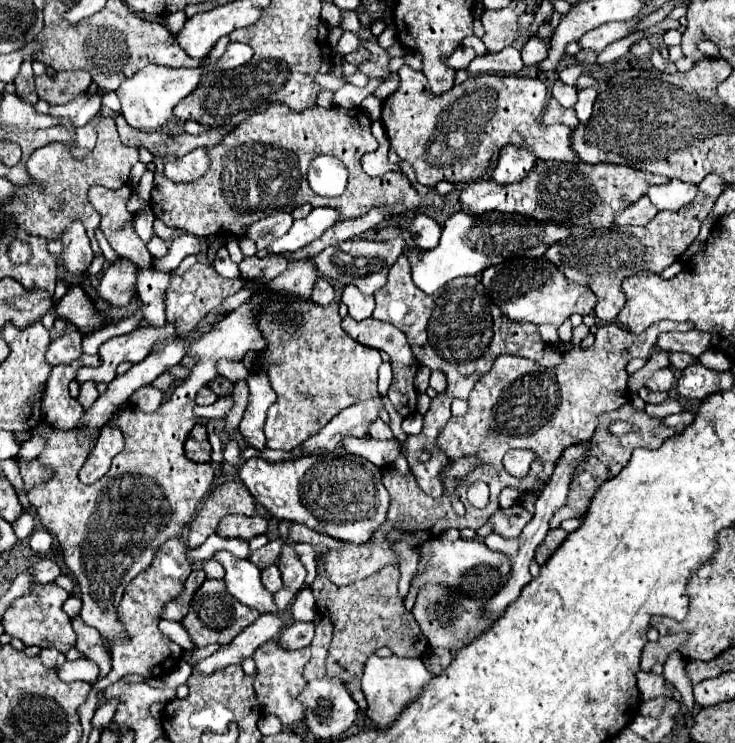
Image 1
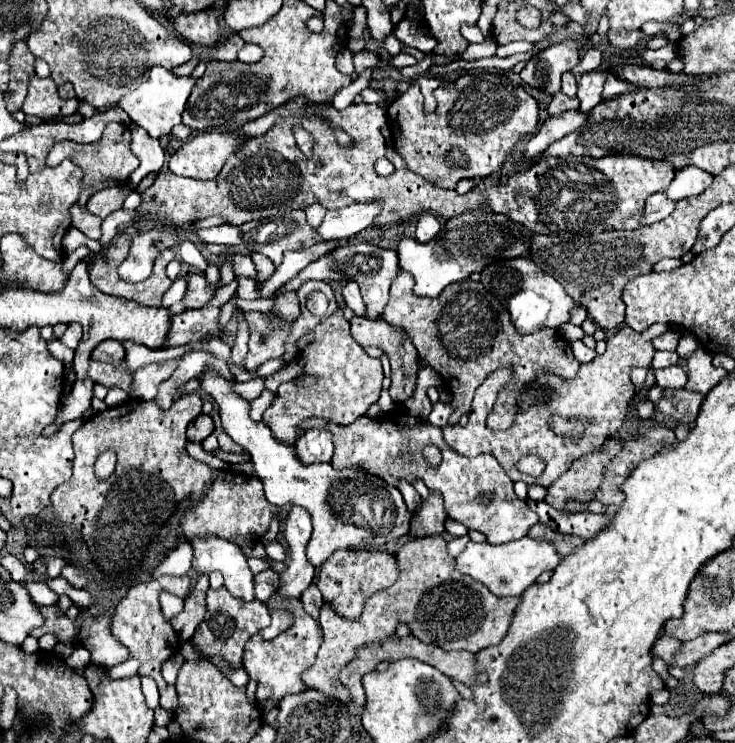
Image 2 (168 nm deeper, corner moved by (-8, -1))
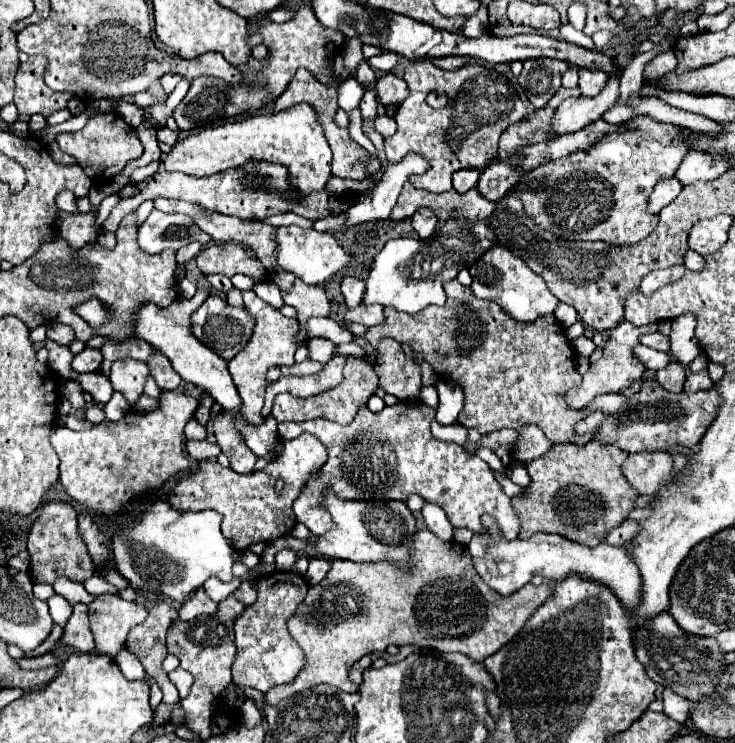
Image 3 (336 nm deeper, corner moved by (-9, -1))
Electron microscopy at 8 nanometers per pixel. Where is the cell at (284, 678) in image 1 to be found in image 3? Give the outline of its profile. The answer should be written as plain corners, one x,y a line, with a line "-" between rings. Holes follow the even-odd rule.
276,571
272,575
258,577
254,581
258,589
258,601
234,621
236,647
238,655
232,665
232,679
240,687
254,687
262,693
276,685
292,683
300,669
306,665
304,651
296,643
296,639
288,633
288,617
296,613
298,605
304,601
308,593
308,583
304,577
290,571

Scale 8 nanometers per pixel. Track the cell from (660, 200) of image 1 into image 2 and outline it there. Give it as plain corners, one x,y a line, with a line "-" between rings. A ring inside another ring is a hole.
687,165
683,169
679,169
675,173
675,179
671,181
671,185
667,187
667,197
671,197
673,201
679,201
683,197
691,197
691,195
699,195
703,193
709,185
713,183
713,175
697,169
693,165

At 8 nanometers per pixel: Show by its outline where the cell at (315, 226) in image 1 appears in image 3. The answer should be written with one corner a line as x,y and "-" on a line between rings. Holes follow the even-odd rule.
416,153
406,155
402,163
394,163
386,167
378,185
368,193
366,199
358,201
346,211
346,221
338,229
348,229
348,227
354,227
366,221
388,219
408,177
412,173
420,175
424,171
426,171
426,161

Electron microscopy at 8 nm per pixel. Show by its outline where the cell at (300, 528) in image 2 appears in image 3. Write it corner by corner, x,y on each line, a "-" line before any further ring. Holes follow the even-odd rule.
400,401
394,407
384,407
380,413
372,413
366,405
358,411
356,419
350,425
338,425
328,419
310,419
302,423
278,423
278,435
282,441
296,439
303,433
316,435
328,449
328,461
318,471
318,475
308,479
308,485
302,489
300,497
294,501
294,513
296,521
304,525
315,535
322,535
322,532
332,529
332,519
322,507
322,495
326,487
332,487
338,497
344,499
400,499
406,501
410,493
418,493
426,501
432,501
440,505
448,521
454,527
466,527
474,533
484,533
482,517
490,515
498,523
500,535
508,541
514,541
520,533
520,517
512,507
512,499
504,493
502,485
494,477
494,471
486,461
482,461
476,455
468,455
460,445
440,441
430,433
430,421
434,417
434,409
426,403
418,401

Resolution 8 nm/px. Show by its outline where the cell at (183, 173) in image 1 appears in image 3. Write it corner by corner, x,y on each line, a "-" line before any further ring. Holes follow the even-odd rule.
298,103
280,113
256,115
244,121
204,129
186,139
180,139
170,153
162,153
160,157
160,161
166,163
166,171
180,171
194,177
206,177
202,173
214,175
230,167
240,167
248,159
284,163
288,167
292,185
302,193
312,193
324,189
330,177
332,151
314,109
308,103

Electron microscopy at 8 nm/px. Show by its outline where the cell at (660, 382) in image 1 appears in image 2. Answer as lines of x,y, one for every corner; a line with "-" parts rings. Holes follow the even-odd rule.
681,365
655,369
655,383
663,389
681,389
687,383
687,375

